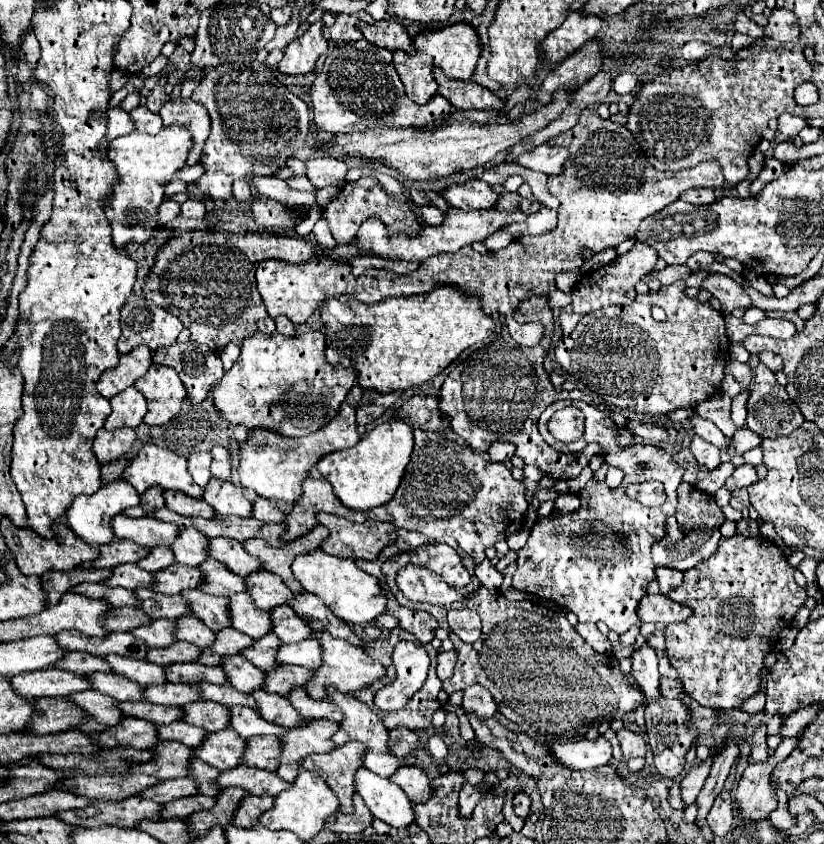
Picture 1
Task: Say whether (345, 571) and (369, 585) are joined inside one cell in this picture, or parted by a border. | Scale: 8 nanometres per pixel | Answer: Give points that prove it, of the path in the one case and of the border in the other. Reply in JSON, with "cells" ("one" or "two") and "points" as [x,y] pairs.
{"cells":"one","points":[[359,575]]}

